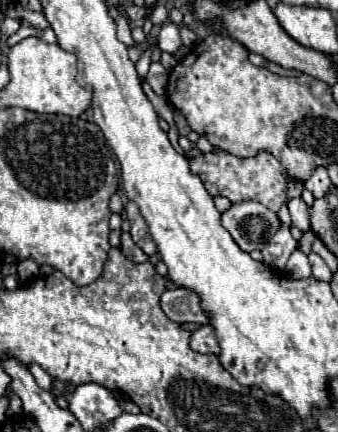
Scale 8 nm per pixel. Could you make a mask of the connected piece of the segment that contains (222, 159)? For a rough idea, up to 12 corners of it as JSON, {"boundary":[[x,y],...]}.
{"boundary":[[224,149],[190,159],[212,197],[252,199],[278,213],[288,201],[272,153]]}

